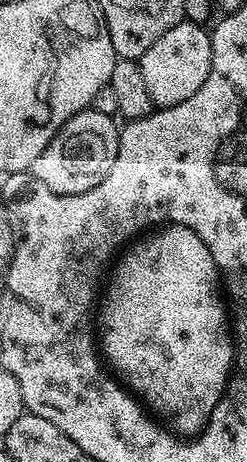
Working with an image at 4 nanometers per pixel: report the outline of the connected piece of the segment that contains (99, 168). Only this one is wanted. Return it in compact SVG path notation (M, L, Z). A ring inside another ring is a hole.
M88 109L79 111L49 141L45 153L37 157L33 174L35 178L45 181L49 189L58 195L76 195L93 189L93 185L101 185L105 181L105 173L113 169L113 161L117 161L117 145L120 128L115 127L116 120L110 115Z

